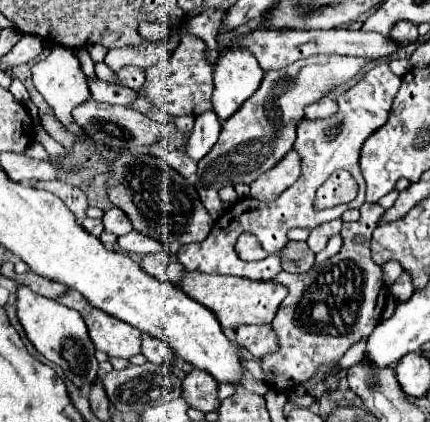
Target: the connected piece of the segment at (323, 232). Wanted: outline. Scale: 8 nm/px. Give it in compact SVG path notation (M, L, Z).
M340 218L332 220L332 222L326 222L326 224L318 226L318 228L314 228L314 230L310 232L310 238L306 240L308 246L310 246L310 250L312 250L312 252L324 250L326 244L328 244L328 240L330 240L330 236L338 234L340 228L342 228L342 220L340 220Z

